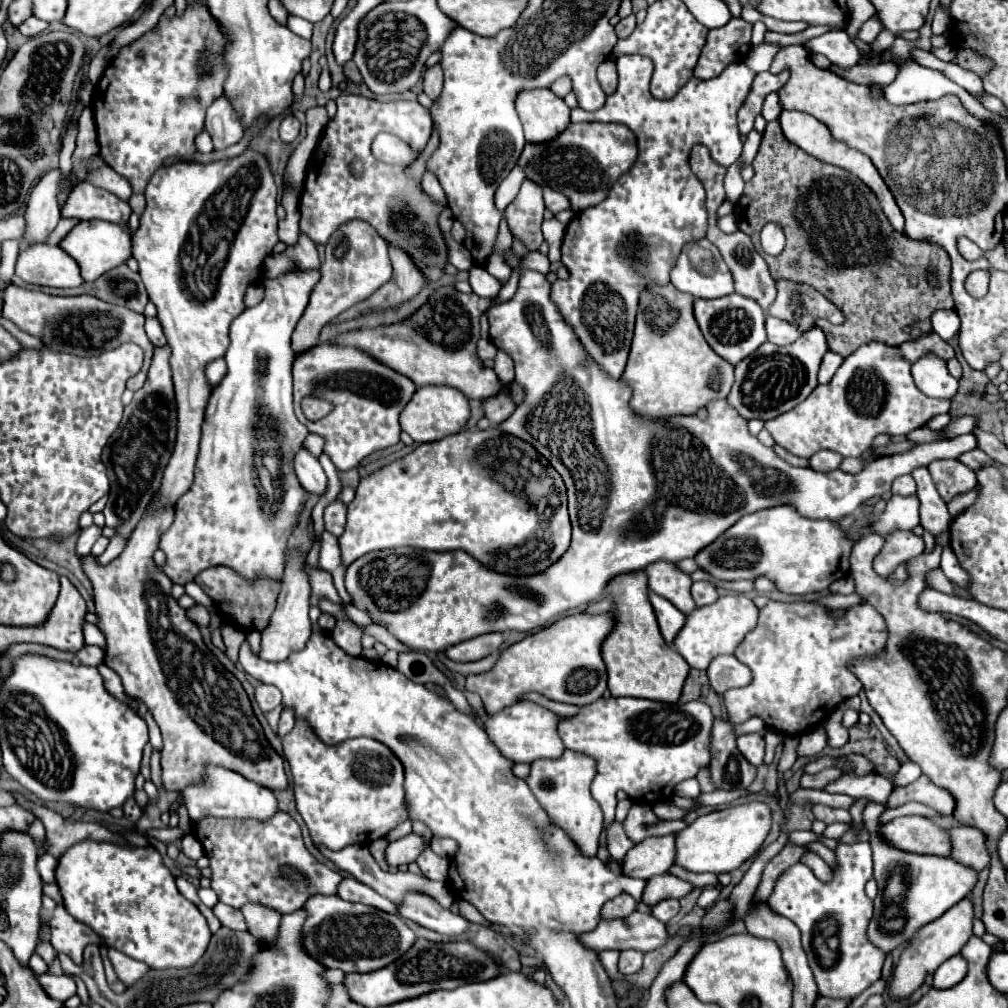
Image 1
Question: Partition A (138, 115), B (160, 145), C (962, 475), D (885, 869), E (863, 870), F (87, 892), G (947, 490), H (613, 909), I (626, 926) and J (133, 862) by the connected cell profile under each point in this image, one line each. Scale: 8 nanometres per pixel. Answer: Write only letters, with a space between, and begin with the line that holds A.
A B
C G
D
E
F J
H
I

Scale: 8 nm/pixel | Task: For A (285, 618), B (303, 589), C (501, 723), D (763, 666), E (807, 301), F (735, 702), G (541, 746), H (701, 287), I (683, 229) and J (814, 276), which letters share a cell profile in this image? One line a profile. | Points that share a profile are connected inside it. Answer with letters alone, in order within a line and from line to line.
A B
C G
D F
E
H
I
J

